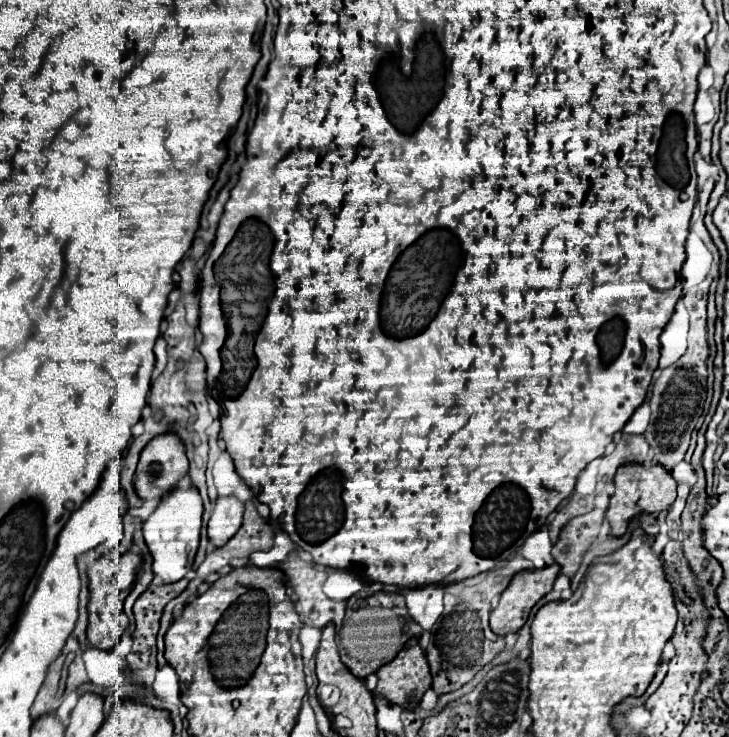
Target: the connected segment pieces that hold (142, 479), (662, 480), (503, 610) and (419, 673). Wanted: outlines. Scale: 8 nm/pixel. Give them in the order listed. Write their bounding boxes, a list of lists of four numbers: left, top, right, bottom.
[[136,434,188,510],[606,464,676,536],[490,564,558,636],[374,638,432,710]]

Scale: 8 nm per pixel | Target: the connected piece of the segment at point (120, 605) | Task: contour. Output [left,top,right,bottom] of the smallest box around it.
[88,552,142,652]

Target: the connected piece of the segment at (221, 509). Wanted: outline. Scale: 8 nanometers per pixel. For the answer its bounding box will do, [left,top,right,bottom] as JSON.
[208,498,244,548]

